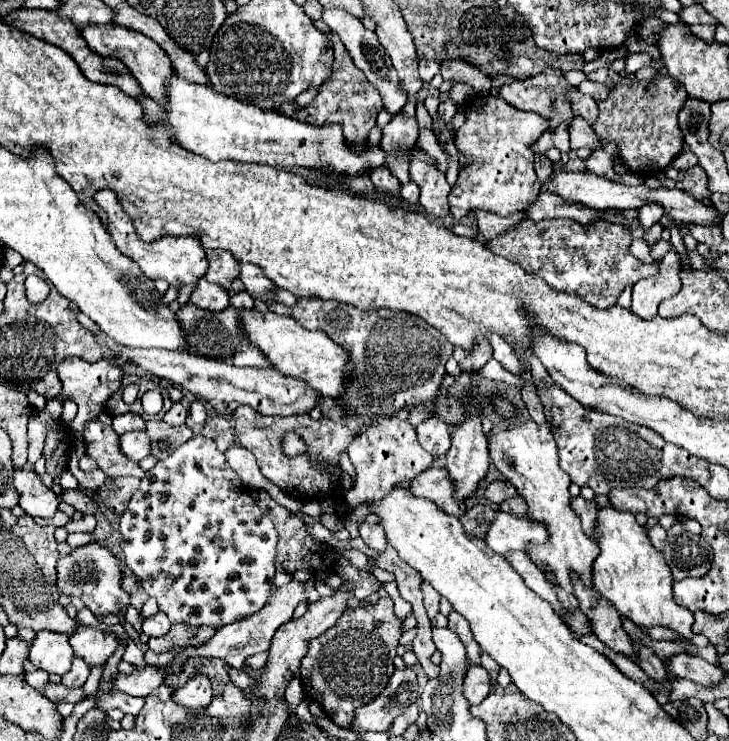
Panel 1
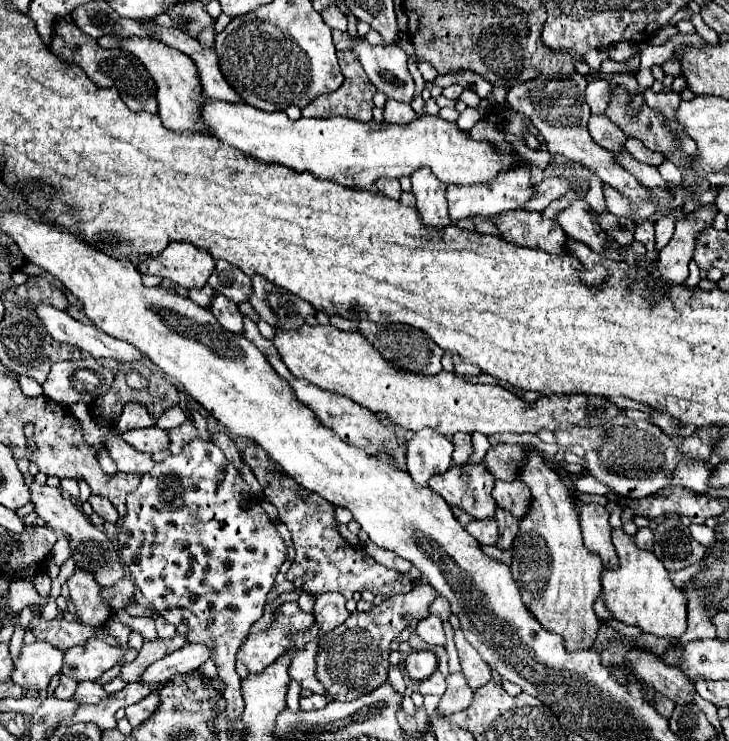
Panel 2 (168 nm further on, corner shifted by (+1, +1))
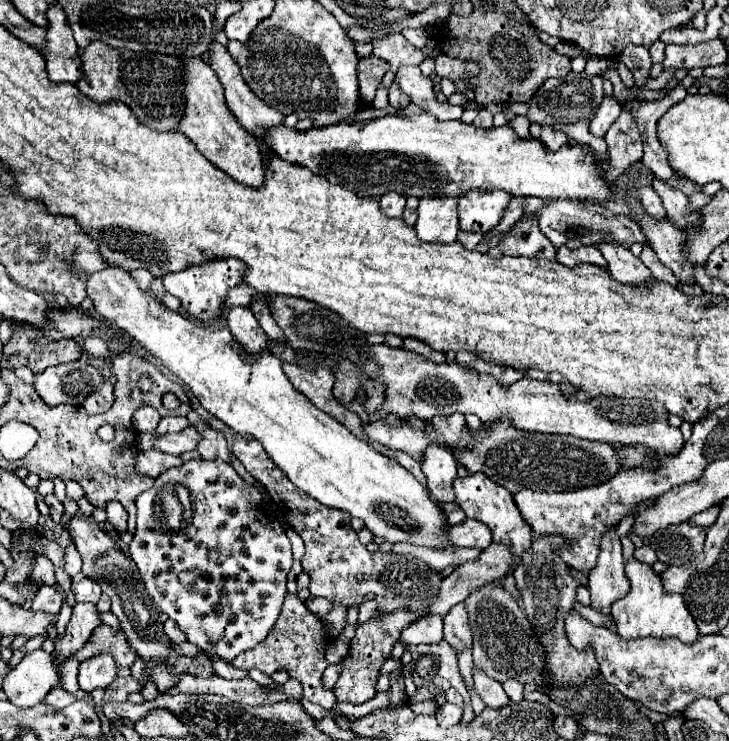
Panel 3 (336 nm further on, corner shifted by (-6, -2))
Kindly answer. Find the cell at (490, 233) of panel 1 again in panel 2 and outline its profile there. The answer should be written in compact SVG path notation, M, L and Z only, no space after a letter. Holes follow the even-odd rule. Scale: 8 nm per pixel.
M515 209L515 211L505 211L495 217L495 227L499 229L499 237L521 245L521 247L539 247L547 253L563 253L563 243L565 243L565 233L553 219L545 219L537 211L525 211L525 209Z

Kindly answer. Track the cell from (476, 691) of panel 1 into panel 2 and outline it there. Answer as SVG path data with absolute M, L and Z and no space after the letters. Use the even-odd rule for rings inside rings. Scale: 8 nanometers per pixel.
M451 673L447 675L447 691L441 697L439 703L439 713L451 715L455 711L467 709L473 703L473 689L467 685L467 679L463 673Z

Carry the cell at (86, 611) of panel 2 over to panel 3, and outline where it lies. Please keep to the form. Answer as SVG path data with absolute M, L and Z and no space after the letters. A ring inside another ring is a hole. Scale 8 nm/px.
M76 604L70 622L66 624L66 634L54 638L54 664L56 668L62 666L74 652L78 652L88 638L92 636L94 628L100 624L98 610L94 604Z

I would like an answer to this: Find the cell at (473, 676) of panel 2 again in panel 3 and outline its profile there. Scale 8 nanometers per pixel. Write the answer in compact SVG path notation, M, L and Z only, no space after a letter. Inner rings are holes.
M474 668L474 684L476 684L476 692L480 694L480 698L484 700L486 706L498 710L498 708L510 704L510 698L502 690L502 684L484 676L478 668Z

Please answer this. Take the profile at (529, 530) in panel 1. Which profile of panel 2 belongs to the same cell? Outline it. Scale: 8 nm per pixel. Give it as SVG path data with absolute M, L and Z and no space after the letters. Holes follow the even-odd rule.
M495 517L481 519L481 521L471 521L465 525L465 529L481 543L481 545L497 545L499 539L499 525Z

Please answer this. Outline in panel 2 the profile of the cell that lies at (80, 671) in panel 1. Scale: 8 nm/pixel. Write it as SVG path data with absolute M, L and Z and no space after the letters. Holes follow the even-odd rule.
M61 675L59 677L59 685L55 689L55 697L57 699L69 699L75 693L75 689L77 689L77 681L73 681L71 677Z

